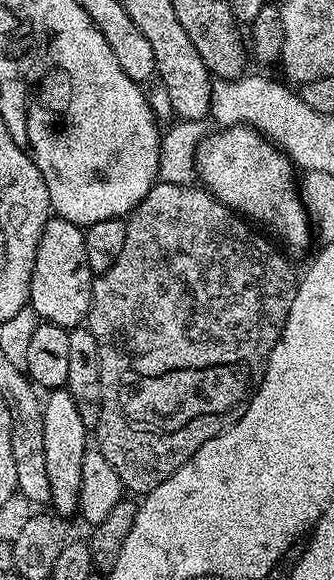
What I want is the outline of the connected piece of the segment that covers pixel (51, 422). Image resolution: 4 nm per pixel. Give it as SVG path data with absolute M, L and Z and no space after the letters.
M62 387L52 390L43 401L43 451L47 463L47 479L51 482L49 505L52 512L62 519L69 519L72 513L74 516L78 512L83 459L90 448L89 441L91 445L90 430L83 419L79 419L75 399L71 399L68 389Z

